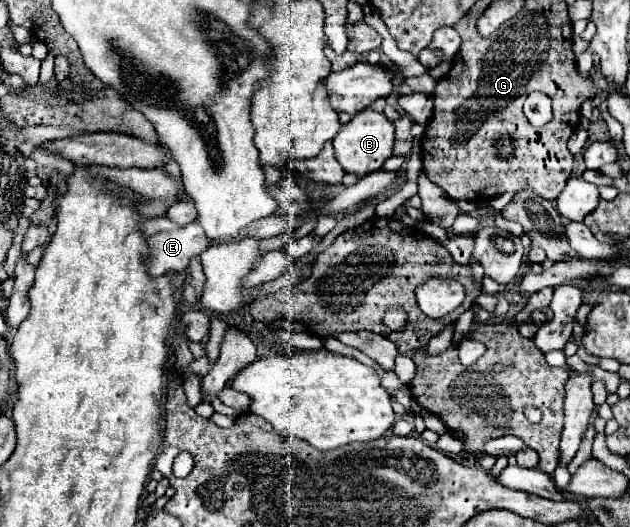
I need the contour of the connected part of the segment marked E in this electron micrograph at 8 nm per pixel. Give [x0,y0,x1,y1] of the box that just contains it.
[143,217,209,275]

